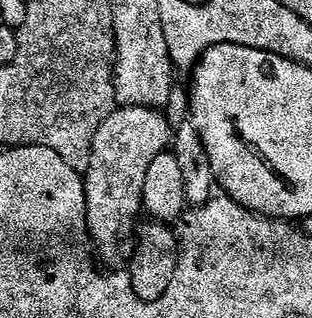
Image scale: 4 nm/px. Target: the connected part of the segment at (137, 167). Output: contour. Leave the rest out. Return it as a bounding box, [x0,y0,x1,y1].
[83,106,172,268]

